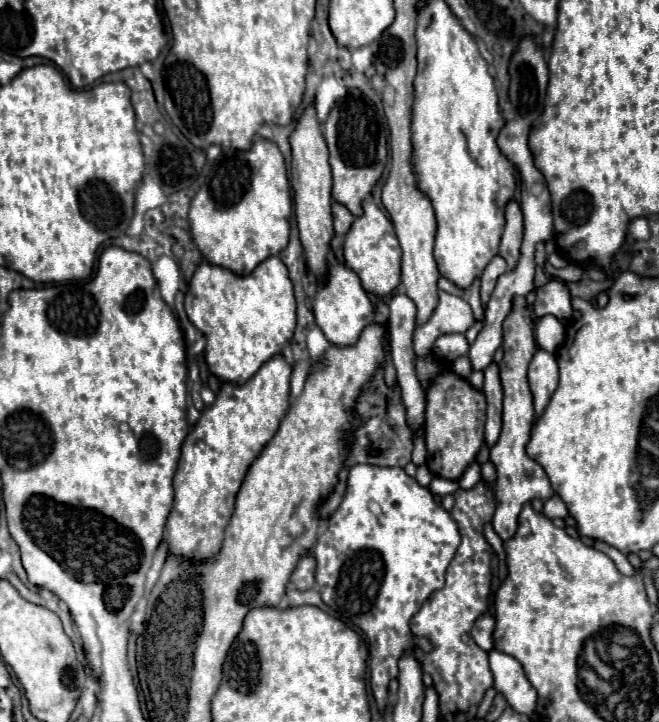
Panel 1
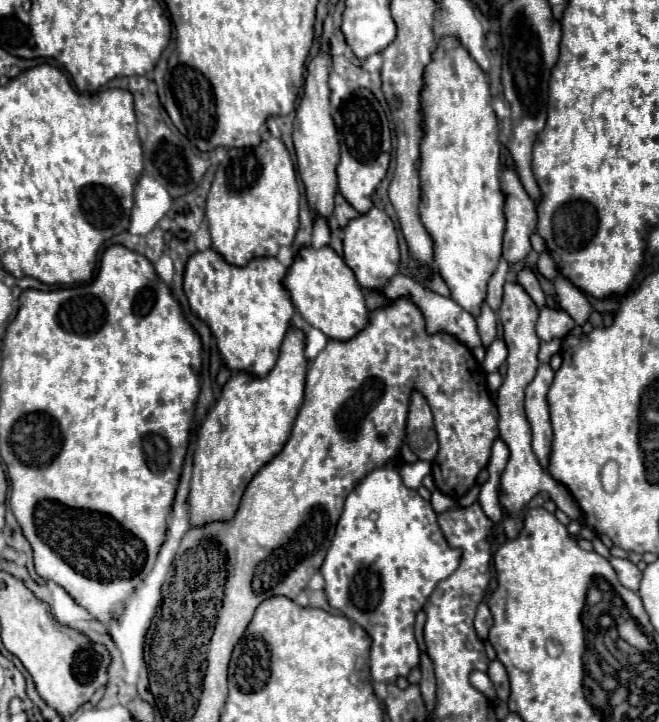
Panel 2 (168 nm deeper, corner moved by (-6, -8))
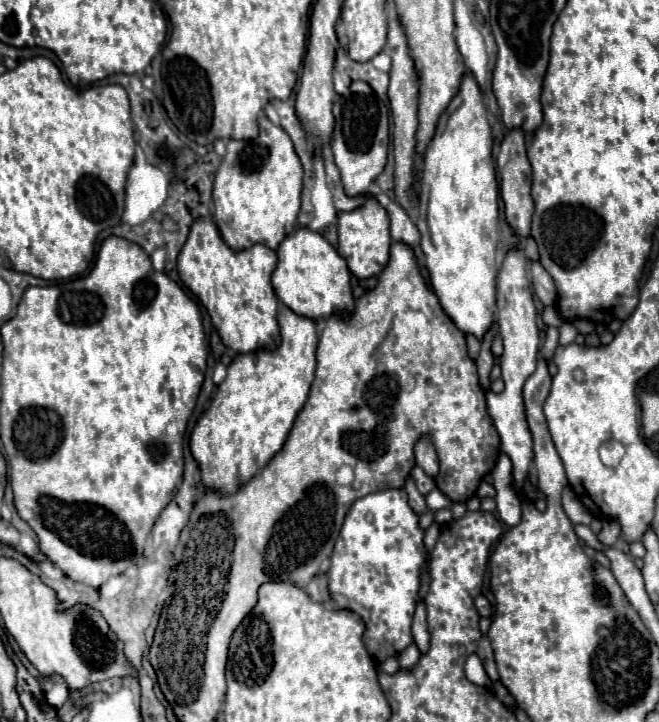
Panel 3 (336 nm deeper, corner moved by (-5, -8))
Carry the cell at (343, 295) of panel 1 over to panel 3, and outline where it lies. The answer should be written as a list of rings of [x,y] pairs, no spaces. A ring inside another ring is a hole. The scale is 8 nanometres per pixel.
[[[299,228],[287,236],[277,248],[277,268],[271,276],[277,298],[289,306],[295,314],[319,320],[329,316],[349,316],[353,312],[353,292],[351,292],[351,274],[345,264],[345,258],[317,232]]]

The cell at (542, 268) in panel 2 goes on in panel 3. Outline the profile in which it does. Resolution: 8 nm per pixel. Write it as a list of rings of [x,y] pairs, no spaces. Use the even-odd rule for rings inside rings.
[[[531,262],[531,284],[545,306],[557,302],[557,288],[549,272],[545,272],[545,268],[541,266],[541,262]]]

